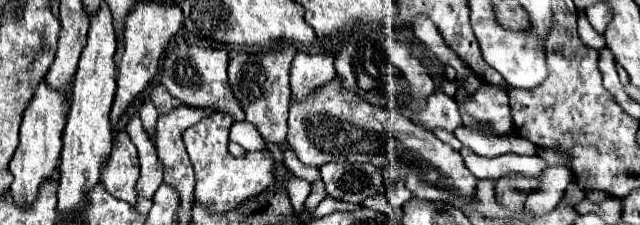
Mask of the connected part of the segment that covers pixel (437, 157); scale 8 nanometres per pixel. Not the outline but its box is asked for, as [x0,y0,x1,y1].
[287,77,477,207]

